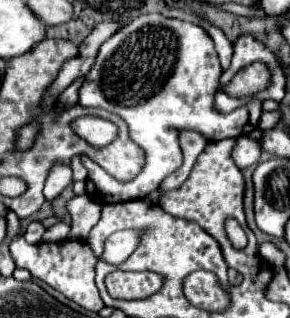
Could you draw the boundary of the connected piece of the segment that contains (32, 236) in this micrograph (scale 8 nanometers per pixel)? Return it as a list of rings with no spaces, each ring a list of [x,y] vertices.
[[[31,222],[27,226],[27,230],[25,230],[25,240],[27,242],[39,242],[41,236],[43,236],[43,232],[45,232],[45,228],[41,226],[41,222]]]

